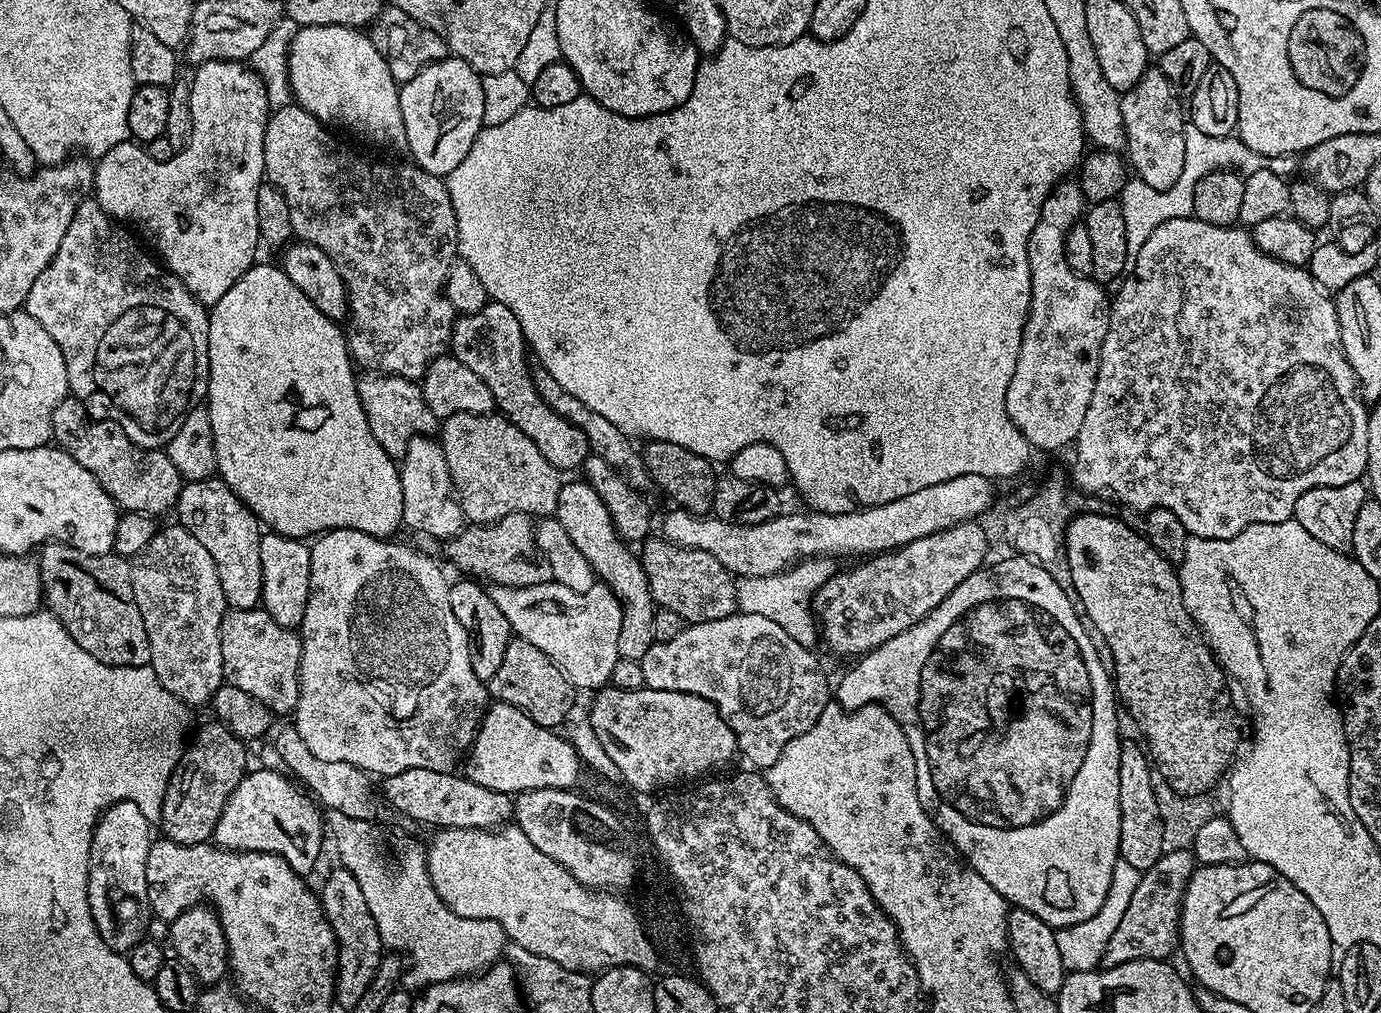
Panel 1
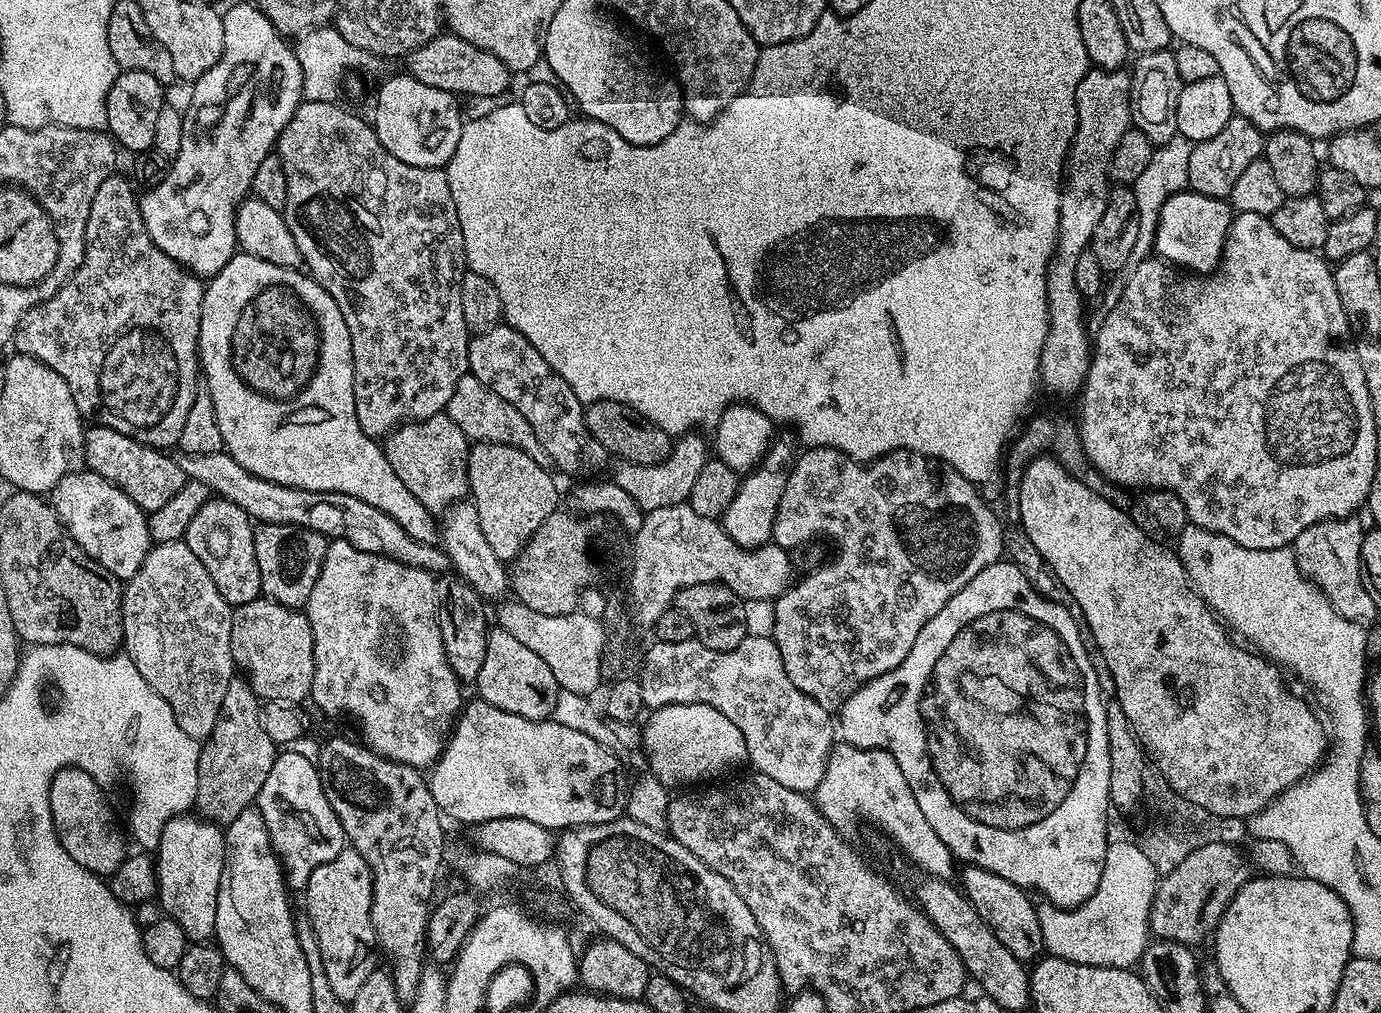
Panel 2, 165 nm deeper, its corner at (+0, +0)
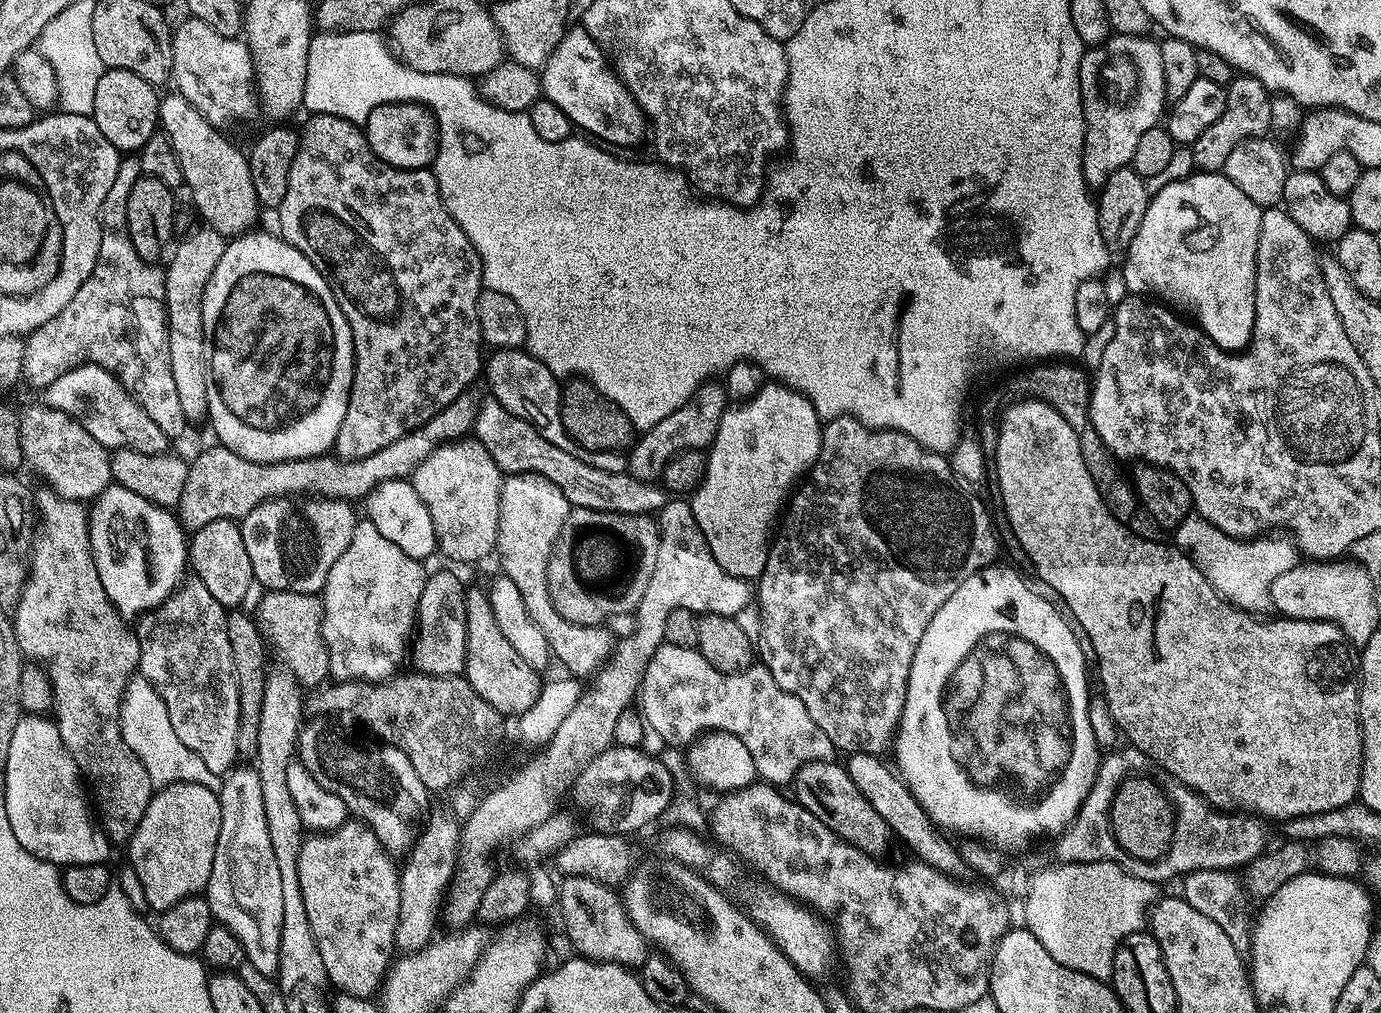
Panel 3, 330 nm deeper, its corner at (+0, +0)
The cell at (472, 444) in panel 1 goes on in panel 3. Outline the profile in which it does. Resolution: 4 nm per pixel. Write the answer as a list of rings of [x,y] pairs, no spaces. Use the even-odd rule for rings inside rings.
[[[514,472],[505,475],[500,482],[500,513],[498,514],[498,532],[496,534],[496,546],[494,549],[495,559],[500,559],[499,571],[510,582],[514,582],[514,587],[518,594],[522,594],[522,603],[526,605],[526,611],[530,613],[530,619],[538,625],[538,630],[546,637],[546,642],[550,646],[553,657],[565,668],[565,673],[576,678],[591,677],[605,663],[611,655],[614,647],[614,637],[603,626],[591,624],[582,626],[581,624],[571,624],[554,610],[554,602],[550,602],[550,590],[548,589],[548,579],[546,570],[550,562],[553,543],[556,541],[562,528],[562,522],[566,522],[570,505],[566,494],[550,482],[550,478],[539,476],[537,472]]]

